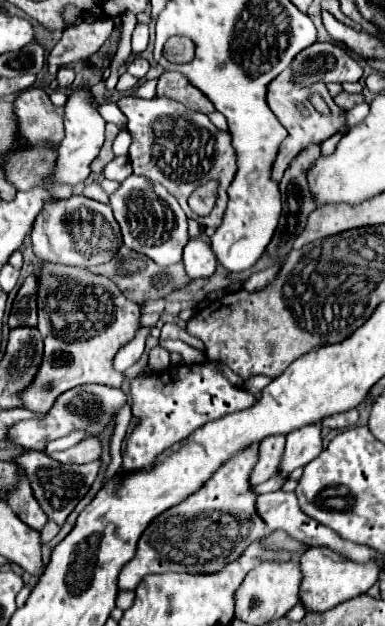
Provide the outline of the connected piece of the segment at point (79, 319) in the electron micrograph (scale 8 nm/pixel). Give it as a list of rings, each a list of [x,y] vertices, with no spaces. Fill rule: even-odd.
[[[55,263],[41,265],[39,281],[41,281],[41,287],[37,295],[37,303],[39,303],[39,327],[37,329],[41,335],[45,335],[43,337],[45,351],[43,351],[43,361],[33,383],[29,383],[25,391],[21,391],[19,399],[23,403],[23,409],[43,415],[51,409],[55,399],[71,387],[85,385],[85,383],[103,383],[109,387],[121,387],[125,383],[125,375],[113,369],[113,357],[141,329],[141,323],[139,323],[141,309],[137,303],[129,301],[117,289],[117,285],[111,283],[107,277],[87,273],[79,267],[67,267],[67,265],[55,265]]]

